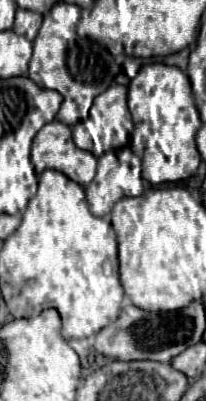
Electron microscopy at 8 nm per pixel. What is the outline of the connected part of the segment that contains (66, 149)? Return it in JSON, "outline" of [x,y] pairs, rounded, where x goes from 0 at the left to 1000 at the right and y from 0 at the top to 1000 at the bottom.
{"outline":[[[243,302],[175,332],[155,406],[184,436],[223,421],[272,421],[388,461],[427,461],[466,436],[466,392],[379,372],[350,352],[350,322],[291,302]]]}

